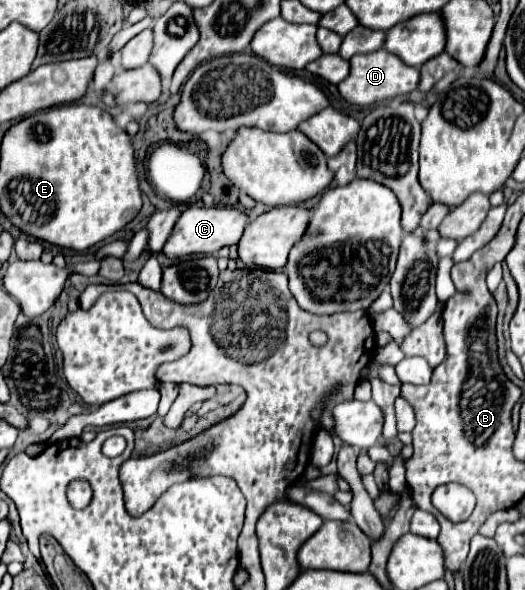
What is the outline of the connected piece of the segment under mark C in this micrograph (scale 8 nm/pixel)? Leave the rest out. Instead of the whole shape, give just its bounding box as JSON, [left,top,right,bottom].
[164,205,248,259]

